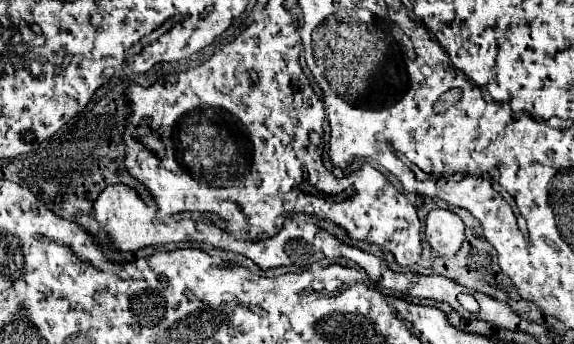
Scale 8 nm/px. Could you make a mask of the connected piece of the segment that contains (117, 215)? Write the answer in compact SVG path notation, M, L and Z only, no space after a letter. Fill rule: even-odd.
M123 183L105 187L103 193L97 197L93 209L95 209L97 221L111 235L113 245L119 251L125 251L125 253L127 251L137 251L137 249L147 247L147 245L165 245L165 243L177 243L177 241L195 241L195 239L203 237L201 233L197 233L195 223L191 219L179 219L179 221L167 223L161 217L157 217L155 209L151 209L133 187L123 185Z

